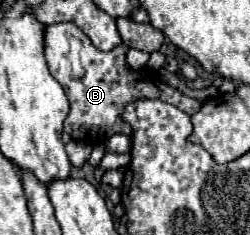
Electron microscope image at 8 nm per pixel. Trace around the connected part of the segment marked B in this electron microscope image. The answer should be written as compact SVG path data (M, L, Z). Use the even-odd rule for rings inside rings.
M71 22L47 26L47 30L45 30L45 58L47 58L51 74L65 88L65 94L71 102L71 112L65 120L65 132L69 132L73 136L73 140L85 140L87 144L99 144L99 142L105 142L109 136L119 134L119 132L130 136L131 126L125 124L119 118L119 114L123 112L125 104L129 104L133 100L139 100L139 98L165 100L169 104L177 106L179 110L183 110L189 116L195 114L201 108L201 104L195 98L189 98L189 96L181 94L177 88L165 84L155 72L149 70L149 74L147 74L145 70L141 70L141 74L139 74L139 70L131 70L125 62L127 50L129 50L127 44L119 44L117 48L113 48L109 52L101 52ZM69 38L77 38L79 42L83 42L83 50L81 50L83 74L75 74L71 64L65 58L67 56L65 40L69 40Z

